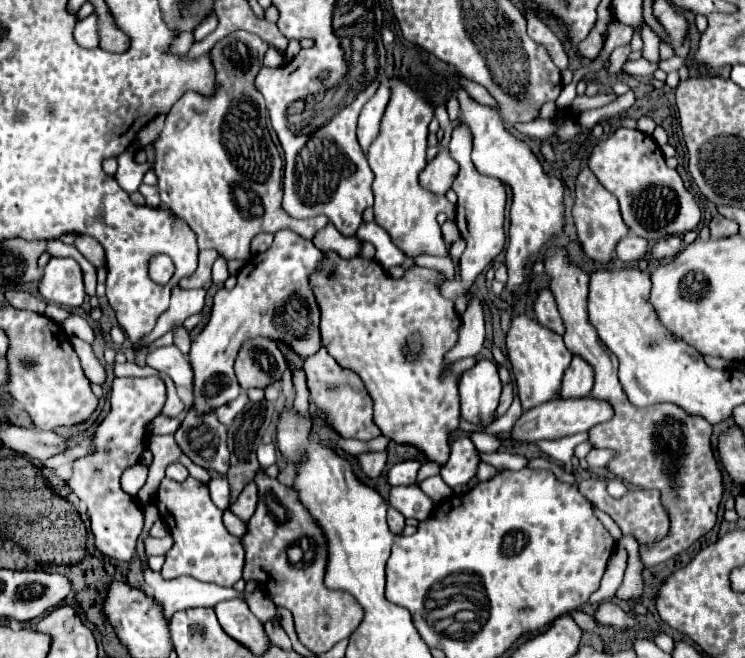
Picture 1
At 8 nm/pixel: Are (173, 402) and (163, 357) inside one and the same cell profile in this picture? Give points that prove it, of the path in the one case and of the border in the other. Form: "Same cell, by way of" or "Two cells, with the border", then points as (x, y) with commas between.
Two cells, with the border (162, 374), (166, 374), (173, 380), (178, 389), (178, 396), (188, 405)

